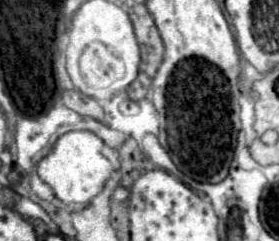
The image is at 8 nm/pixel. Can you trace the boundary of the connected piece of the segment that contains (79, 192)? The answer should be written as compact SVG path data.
M90 131L64 133L54 143L52 151L38 161L36 173L46 185L52 187L54 195L62 203L88 203L102 191L104 183L110 179L114 171L110 161L102 155L102 147L104 147L102 139Z

